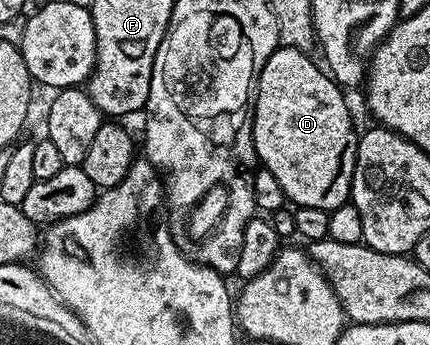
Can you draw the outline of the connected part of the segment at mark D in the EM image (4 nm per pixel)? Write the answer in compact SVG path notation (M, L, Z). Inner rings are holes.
M279 46L264 57L258 67L257 81L253 87L251 131L258 165L273 172L277 184L281 184L285 192L287 202L295 202L296 207L321 208L330 212L341 208L350 199L359 134L355 130L354 120L351 119L351 110L343 99L344 91L311 56L294 46Z

